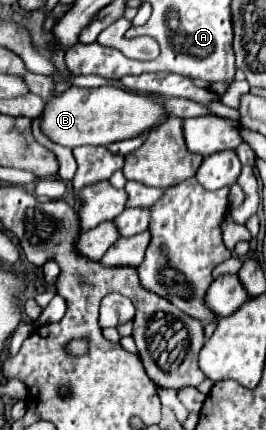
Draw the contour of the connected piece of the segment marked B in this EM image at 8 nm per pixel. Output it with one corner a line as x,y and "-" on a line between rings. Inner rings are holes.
69,87
65,93
55,97
43,111
41,129
51,141
77,147
77,145
109,145
115,141
139,137
149,133
151,129
159,127
169,113
161,103
159,93
141,93
141,91
127,91
121,87
97,87
97,89
79,89

